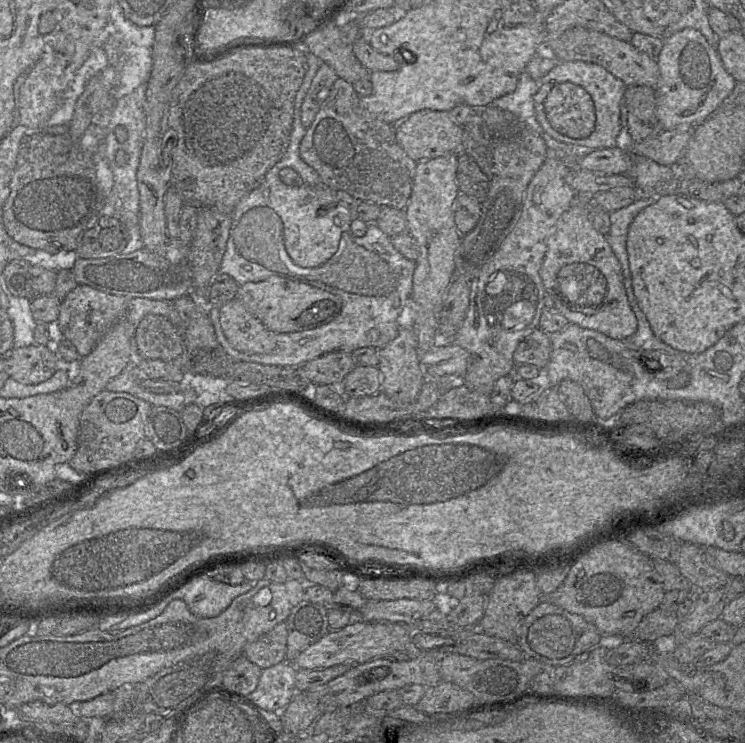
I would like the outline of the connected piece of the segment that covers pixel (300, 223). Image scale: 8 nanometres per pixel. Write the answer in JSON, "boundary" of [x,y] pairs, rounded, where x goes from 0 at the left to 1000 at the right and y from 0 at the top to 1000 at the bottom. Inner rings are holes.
{"boundary":[[[411,69],[411,82],[412,94],[395,133],[395,164],[385,203],[380,213],[358,231],[350,249],[328,264],[313,283],[307,319],[294,366],[311,373],[321,385],[333,380],[350,380],[362,373],[377,373],[408,382],[419,377],[430,378],[439,385],[436,392],[458,401],[459,415],[450,429],[431,440],[393,448],[372,448],[372,464],[362,476],[329,476],[310,466],[295,437],[295,416],[282,412],[279,427],[286,437],[293,462],[306,479],[328,487],[399,494],[443,474],[472,475],[475,471],[489,467],[511,470],[534,451],[538,441],[534,428],[553,396],[557,351],[546,349],[534,339],[525,327],[525,319],[517,315],[505,300],[491,300],[490,316],[475,318],[470,307],[471,285],[452,273],[450,265],[452,256],[436,248],[421,250],[431,244],[428,234],[403,211],[401,195],[411,179],[411,172],[404,164],[404,143],[431,86],[430,79],[413,69]],[[384,225],[395,227],[404,237],[408,248],[400,252],[381,248],[374,238],[374,231]]]}

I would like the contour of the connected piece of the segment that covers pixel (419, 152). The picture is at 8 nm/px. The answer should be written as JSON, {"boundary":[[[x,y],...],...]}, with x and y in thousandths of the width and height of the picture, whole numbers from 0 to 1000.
{"boundary":[[[564,148],[542,159],[529,170],[534,194],[557,218],[619,205],[623,172],[609,166],[603,149]]]}

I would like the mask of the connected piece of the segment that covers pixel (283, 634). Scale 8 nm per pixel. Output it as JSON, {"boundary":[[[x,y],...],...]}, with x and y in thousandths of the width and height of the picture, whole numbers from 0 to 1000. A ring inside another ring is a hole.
{"boundary":[[[377,837],[341,864],[332,867],[326,882],[352,902],[384,887],[385,840]]]}

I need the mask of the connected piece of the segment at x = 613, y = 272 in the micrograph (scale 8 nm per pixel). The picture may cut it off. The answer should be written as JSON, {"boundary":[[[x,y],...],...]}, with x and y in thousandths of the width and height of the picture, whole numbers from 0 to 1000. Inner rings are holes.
{"boundary":[[[768,275],[749,295],[733,323],[734,338],[725,361],[733,396],[764,435],[839,458],[856,440],[840,389],[831,350],[813,319],[800,311],[784,281]]]}

